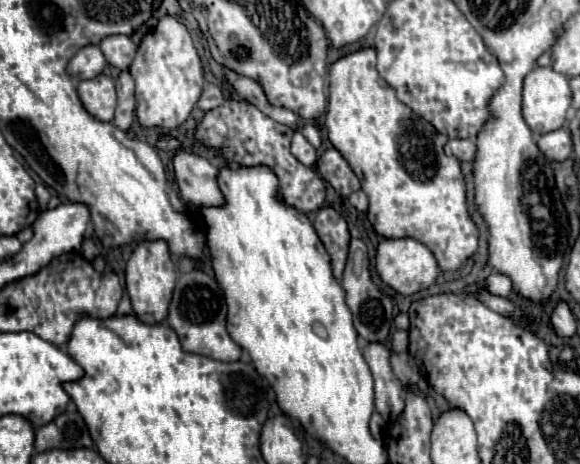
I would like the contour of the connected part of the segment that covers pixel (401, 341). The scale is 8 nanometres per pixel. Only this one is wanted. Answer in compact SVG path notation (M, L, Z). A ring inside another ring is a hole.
M396 331L396 333L392 335L392 345L390 345L390 349L392 349L394 353L406 351L406 349L408 349L408 333L406 333L406 331Z

